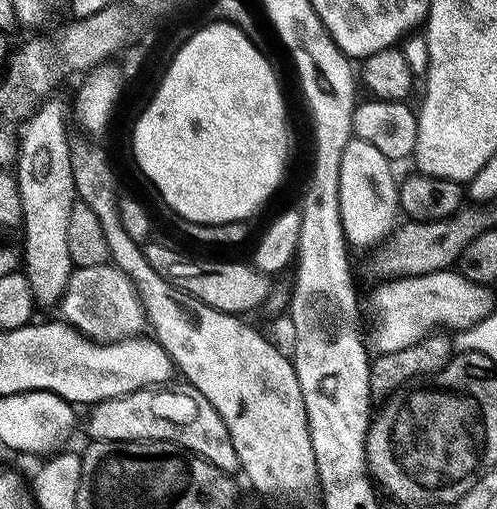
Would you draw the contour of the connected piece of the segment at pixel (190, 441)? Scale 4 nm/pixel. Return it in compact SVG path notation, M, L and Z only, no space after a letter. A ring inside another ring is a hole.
M156 386L153 389L112 397L94 404L89 408L90 416L86 419L89 438L107 443L133 443L147 439L174 443L177 447L207 459L212 465L216 465L216 469L233 472L236 462L232 439L220 414L208 403L204 394L191 386L172 386Z

